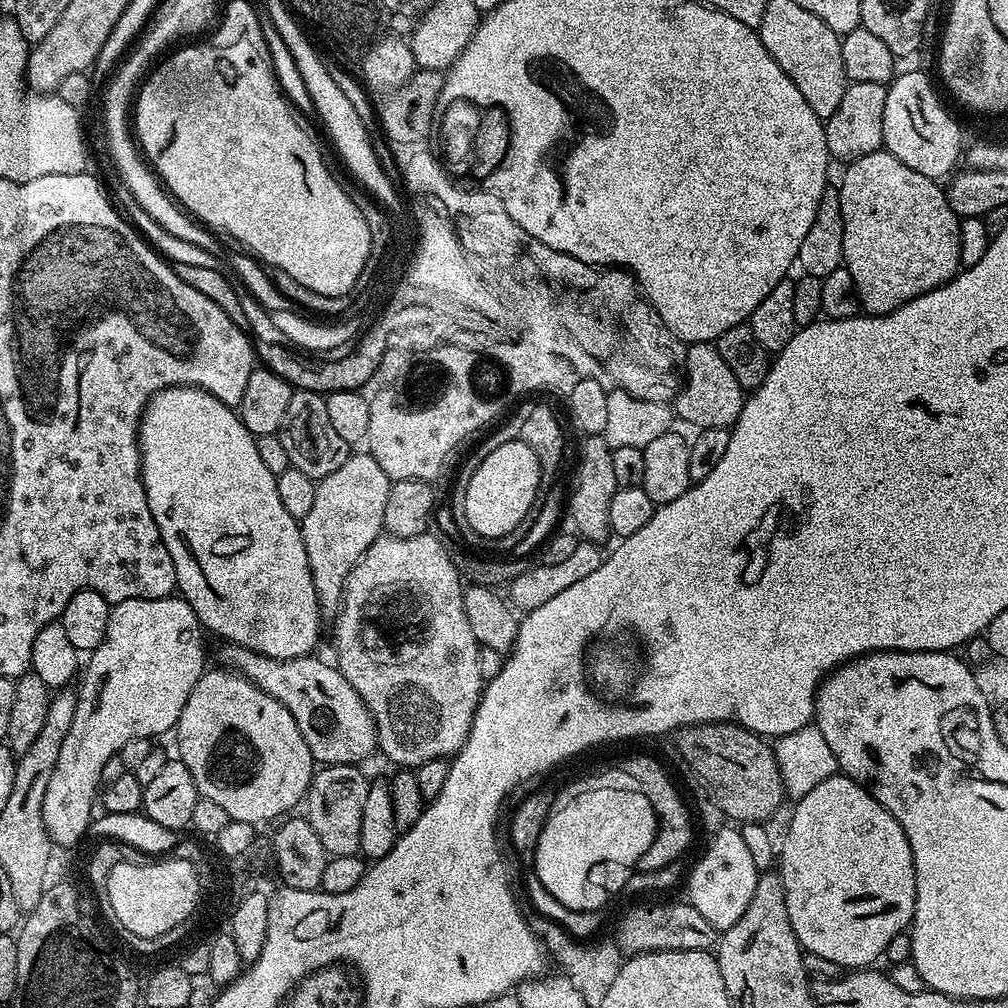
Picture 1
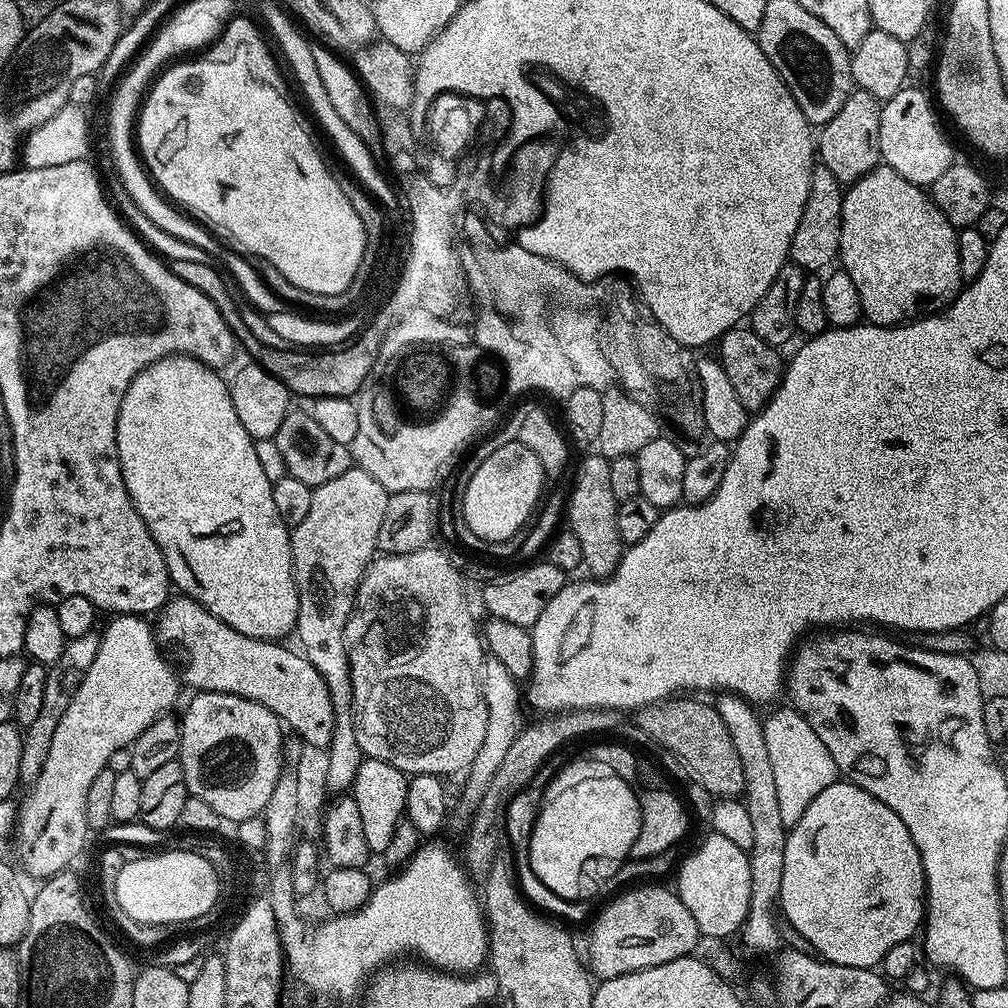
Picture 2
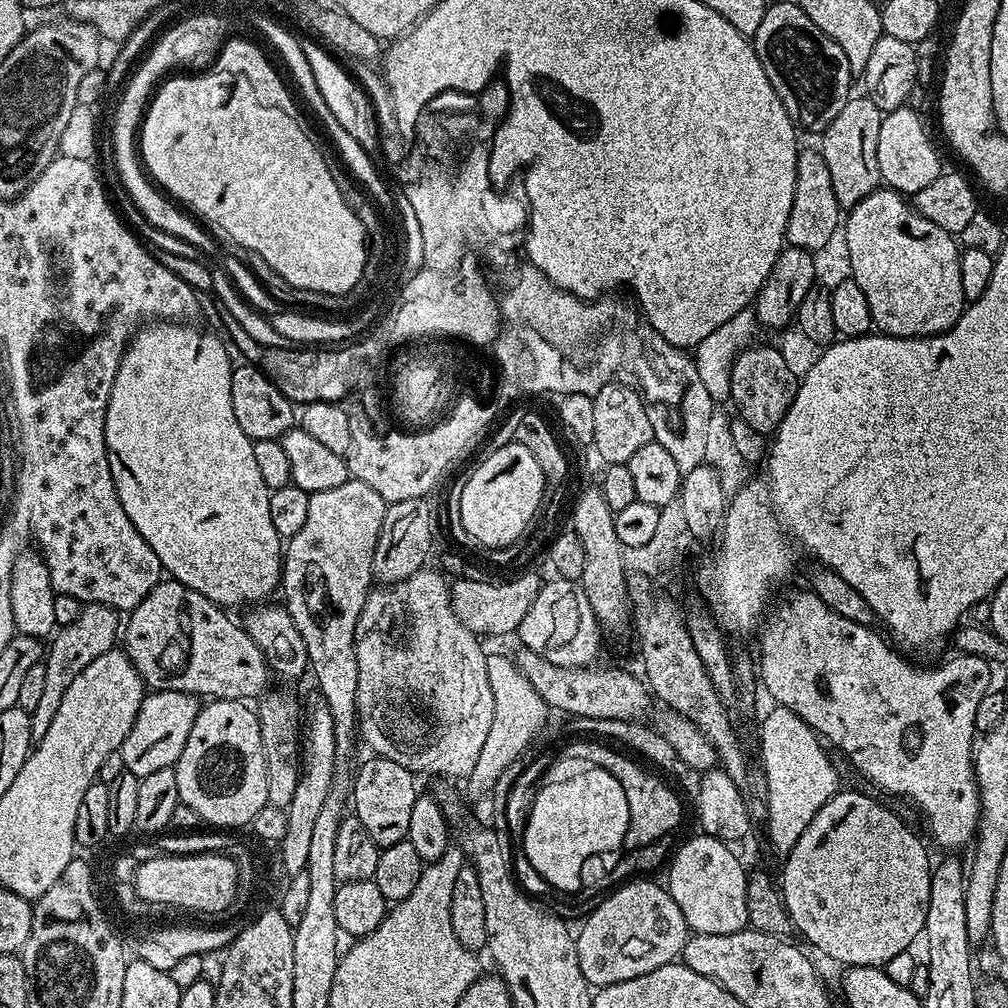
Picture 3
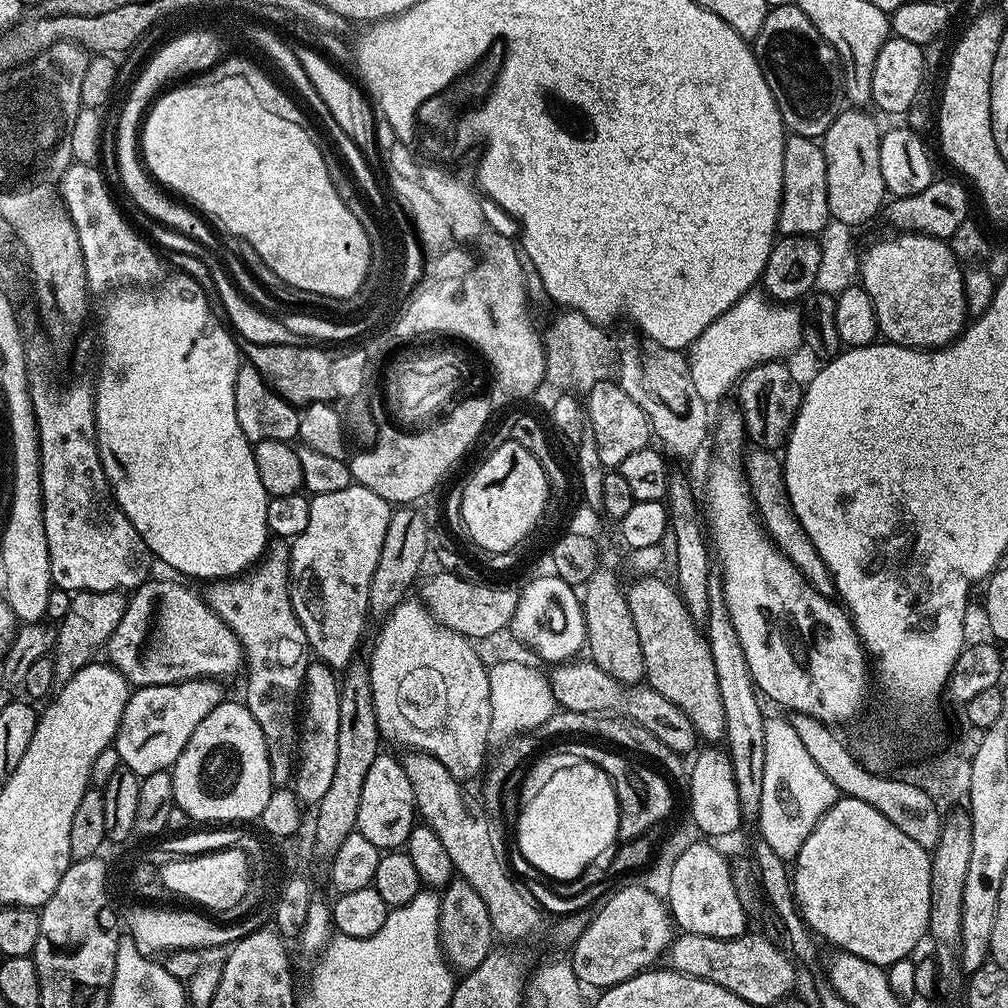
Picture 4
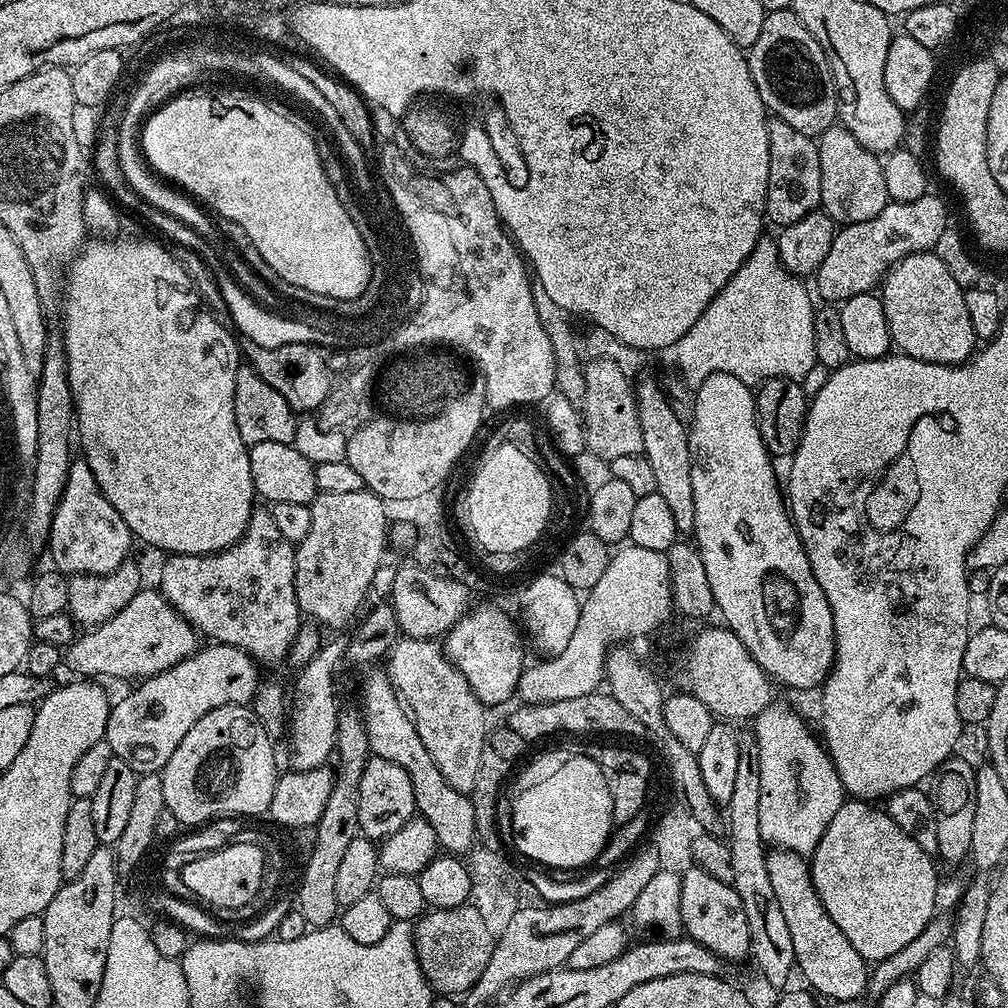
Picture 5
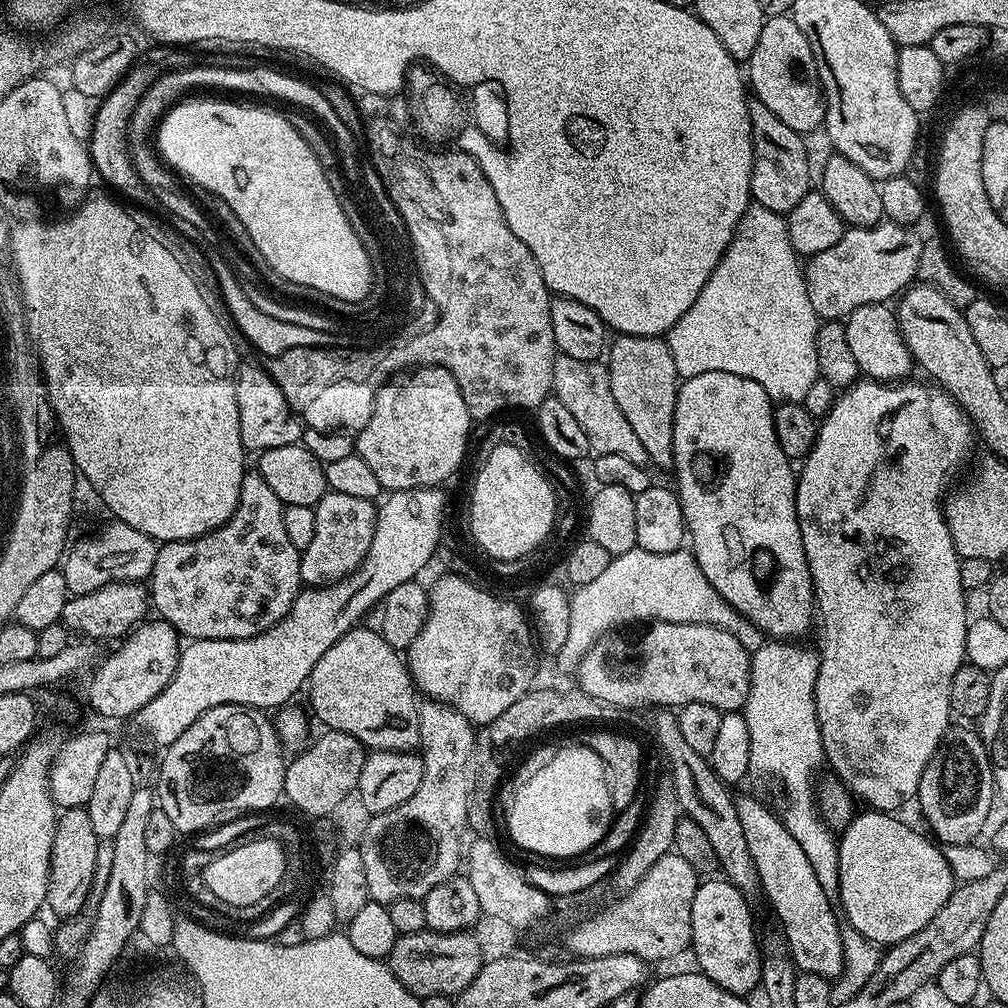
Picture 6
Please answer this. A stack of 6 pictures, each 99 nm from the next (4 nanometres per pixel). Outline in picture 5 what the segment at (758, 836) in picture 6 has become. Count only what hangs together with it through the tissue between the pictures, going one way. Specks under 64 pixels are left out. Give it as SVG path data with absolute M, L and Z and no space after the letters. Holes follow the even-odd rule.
M773 847L768 852L766 858L766 870L770 873L770 882L774 889L774 895L782 909L782 914L786 917L786 927L790 930L790 939L794 941L794 958L796 968L804 975L803 983L807 985L813 993L821 997L828 996L829 1001L833 1000L858 1000L868 992L868 978L870 975L870 964L850 946L850 938L838 930L834 923L834 918L826 914L826 906L822 906L822 898L818 898L818 890L812 881L812 870L809 861L798 855L797 852L787 852L785 848Z

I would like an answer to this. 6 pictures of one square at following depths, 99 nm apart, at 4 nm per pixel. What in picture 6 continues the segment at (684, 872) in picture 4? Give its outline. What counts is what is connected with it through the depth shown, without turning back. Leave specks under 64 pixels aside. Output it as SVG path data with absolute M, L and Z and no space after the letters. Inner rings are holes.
M708 878L697 883L694 904L690 906L690 952L691 955L696 955L696 960L700 963L697 964L699 971L722 986L722 990L730 990L730 994L743 997L761 987L762 948L759 943L756 945L756 928L752 925L748 900L749 897L738 891L730 881Z

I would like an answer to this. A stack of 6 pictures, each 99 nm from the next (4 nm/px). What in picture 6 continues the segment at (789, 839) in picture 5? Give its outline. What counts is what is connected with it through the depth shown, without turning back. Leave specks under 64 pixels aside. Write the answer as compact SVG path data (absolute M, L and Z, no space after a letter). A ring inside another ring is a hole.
M764 642L760 647L755 649L750 656L750 690L748 691L748 701L744 703L743 713L746 718L746 726L750 730L750 766L748 767L749 773L753 777L765 776L768 780L773 780L774 783L780 787L780 792L784 795L784 805L778 808L778 815L784 821L786 830L790 830L790 834L794 834L794 838L798 842L798 846L802 846L803 852L806 854L806 858L810 858L810 866L814 866L814 874L818 874L818 882L822 882L822 890L826 892L826 898L828 901L835 901L840 895L840 883L836 880L836 871L838 870L838 840L833 834L833 831L824 822L823 816L820 814L820 810L817 801L814 799L814 784L812 788L812 779L816 776L816 771L819 770L820 764L825 763L824 747L822 746L822 734L820 733L820 723L816 717L816 679L820 673L820 661L821 657L816 656L812 652L803 652L802 649L796 648L800 646L793 646L788 642Z

